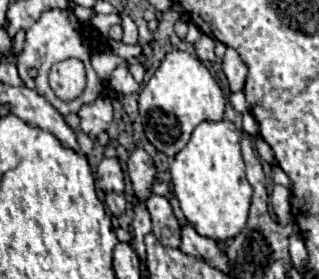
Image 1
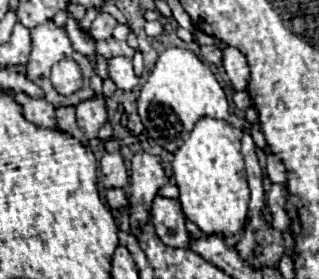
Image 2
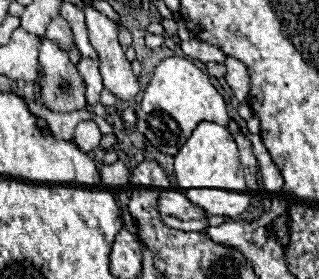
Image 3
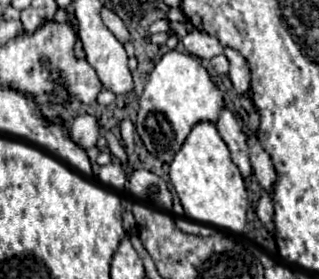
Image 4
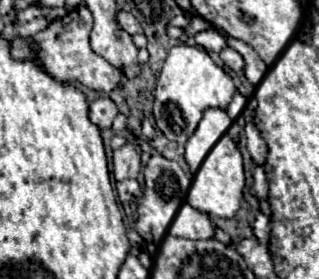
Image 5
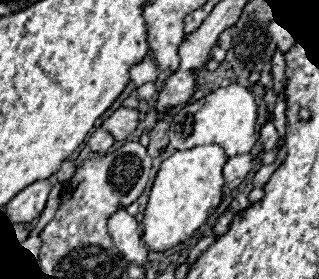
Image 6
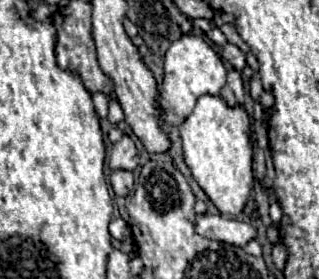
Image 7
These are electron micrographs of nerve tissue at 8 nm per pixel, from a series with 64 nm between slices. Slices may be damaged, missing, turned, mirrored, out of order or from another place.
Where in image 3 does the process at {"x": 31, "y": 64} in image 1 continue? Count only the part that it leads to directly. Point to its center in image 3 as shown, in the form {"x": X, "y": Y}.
{"x": 56, "y": 70}

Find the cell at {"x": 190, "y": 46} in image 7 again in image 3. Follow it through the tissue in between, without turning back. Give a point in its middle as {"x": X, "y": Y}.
{"x": 179, "y": 97}

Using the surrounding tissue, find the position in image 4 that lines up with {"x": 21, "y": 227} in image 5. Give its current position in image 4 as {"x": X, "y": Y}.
{"x": 19, "y": 216}

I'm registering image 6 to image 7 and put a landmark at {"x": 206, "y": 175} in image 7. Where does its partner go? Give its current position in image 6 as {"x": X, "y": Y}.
{"x": 163, "y": 198}

